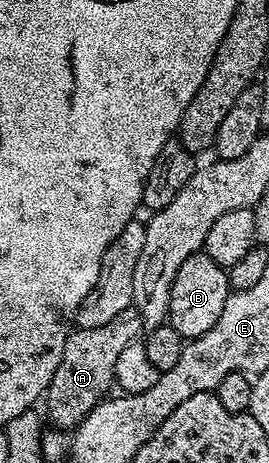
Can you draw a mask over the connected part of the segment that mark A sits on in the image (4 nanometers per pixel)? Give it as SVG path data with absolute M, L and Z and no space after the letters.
M136 306L123 308L107 324L99 328L74 329L63 344L63 360L55 368L55 376L43 395L43 407L49 417L48 425L66 432L72 431L110 393L115 386L115 364L123 348L138 341L143 334L143 323Z

